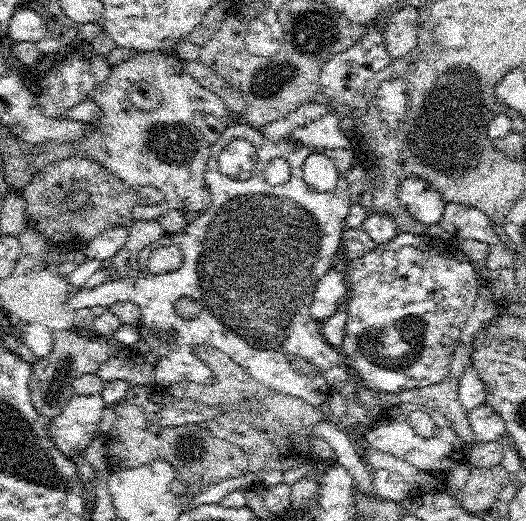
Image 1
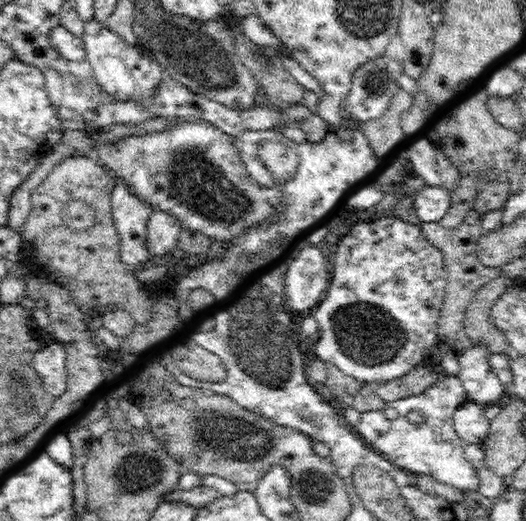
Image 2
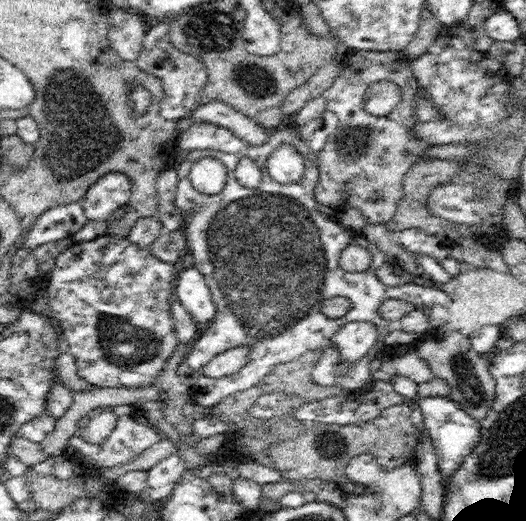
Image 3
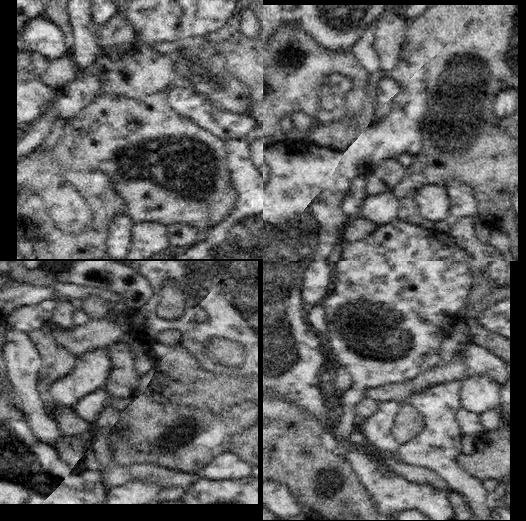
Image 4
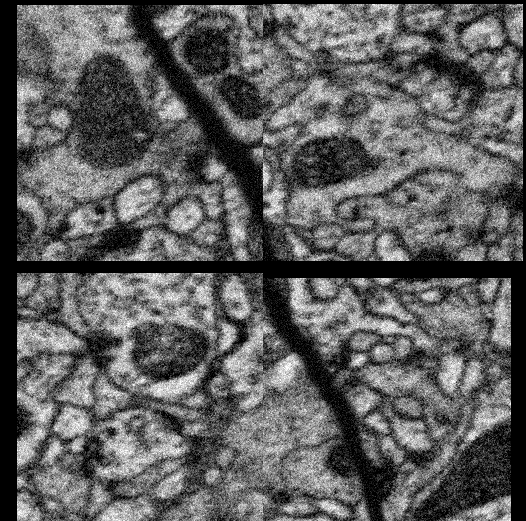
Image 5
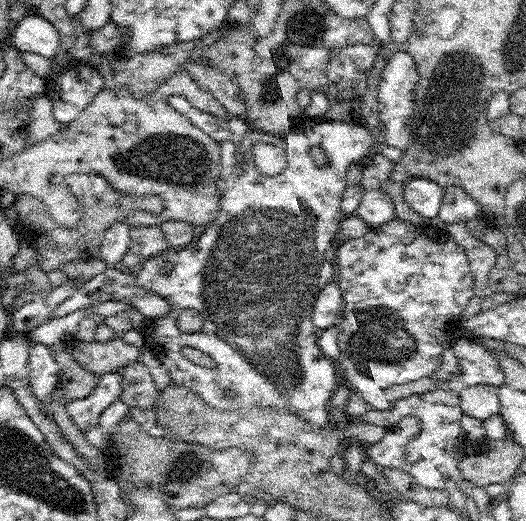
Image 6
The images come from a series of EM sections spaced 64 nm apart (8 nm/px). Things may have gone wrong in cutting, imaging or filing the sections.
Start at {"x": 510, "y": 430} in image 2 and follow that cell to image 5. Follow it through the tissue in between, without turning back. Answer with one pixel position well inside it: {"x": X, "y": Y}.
{"x": 71, "y": 490}

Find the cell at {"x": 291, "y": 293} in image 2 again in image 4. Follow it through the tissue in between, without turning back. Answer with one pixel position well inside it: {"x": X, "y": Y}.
{"x": 317, "y": 285}

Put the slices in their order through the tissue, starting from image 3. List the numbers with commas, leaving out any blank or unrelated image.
3, 1, 5, 6, 4, 2

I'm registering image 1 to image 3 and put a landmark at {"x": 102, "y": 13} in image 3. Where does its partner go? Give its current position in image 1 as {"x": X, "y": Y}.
{"x": 423, "y": 13}

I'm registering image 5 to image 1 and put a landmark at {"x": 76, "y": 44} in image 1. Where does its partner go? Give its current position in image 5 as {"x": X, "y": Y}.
{"x": 432, "y": 54}

